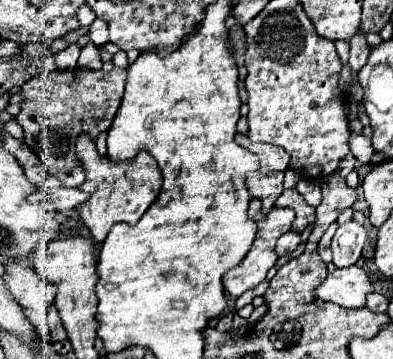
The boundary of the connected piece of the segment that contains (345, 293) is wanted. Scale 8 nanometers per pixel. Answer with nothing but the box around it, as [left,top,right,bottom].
[314,265,372,307]

